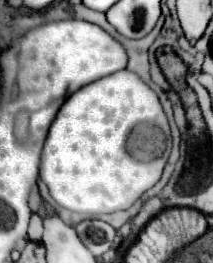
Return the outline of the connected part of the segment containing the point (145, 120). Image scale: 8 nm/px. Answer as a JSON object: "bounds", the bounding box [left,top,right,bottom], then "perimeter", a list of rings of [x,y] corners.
{"bounds":[40,69,170,215],"perimeter":[[[122,69],[84,85],[60,107],[42,147],[40,179],[46,183],[52,199],[68,211],[86,215],[114,213],[128,209],[142,193],[158,183],[168,153],[170,127],[156,93],[136,73]]]}

